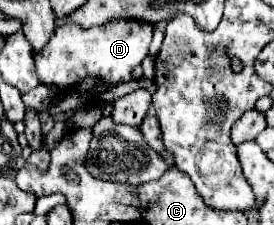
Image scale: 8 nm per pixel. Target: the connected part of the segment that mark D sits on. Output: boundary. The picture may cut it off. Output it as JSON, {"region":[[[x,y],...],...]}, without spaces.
{"region":[[[116,18],[104,24],[102,28],[82,28],[80,24],[64,24],[58,26],[54,36],[50,38],[48,46],[36,56],[36,74],[42,84],[58,86],[62,90],[76,90],[86,92],[94,86],[94,82],[126,82],[132,80],[130,72],[148,56],[148,46],[152,42],[154,24],[142,22],[138,18]]]}

